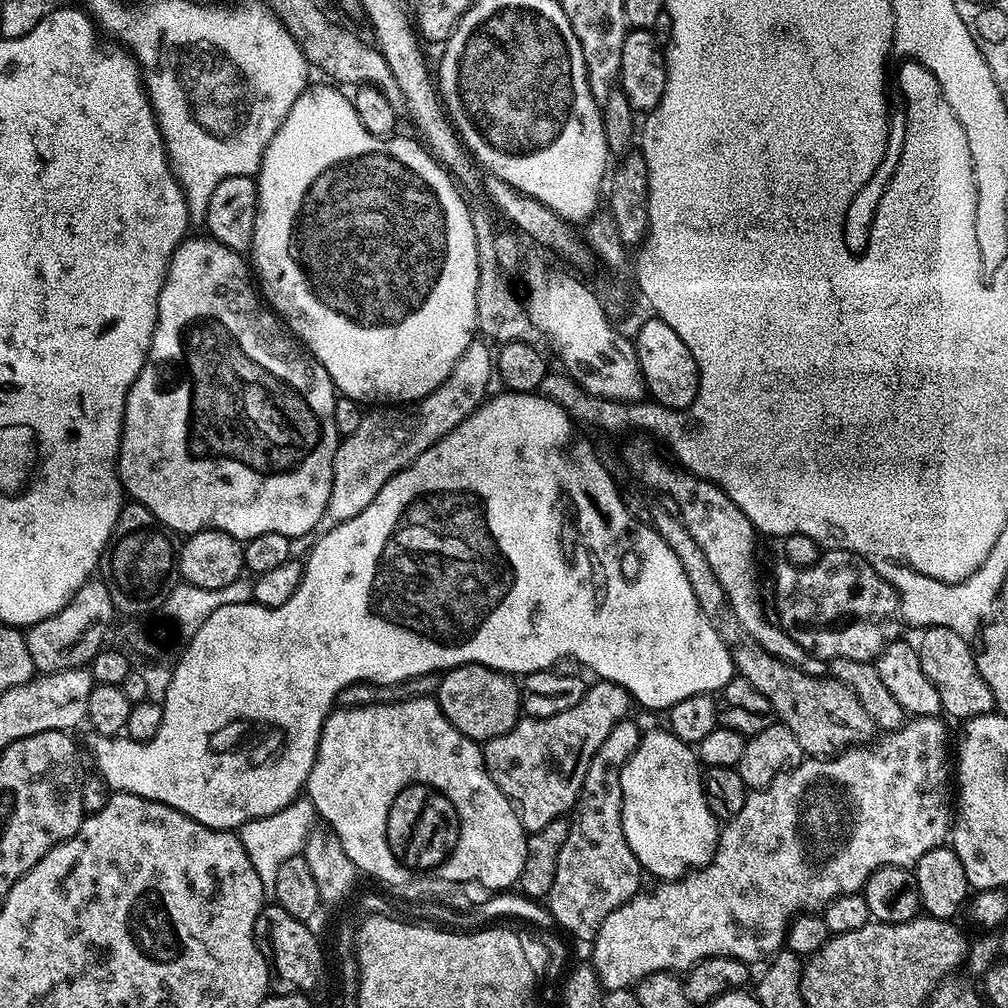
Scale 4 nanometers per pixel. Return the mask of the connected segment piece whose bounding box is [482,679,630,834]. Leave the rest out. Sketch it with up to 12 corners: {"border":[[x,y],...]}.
{"border":[[585,687],[483,745],[525,833],[571,813],[628,691]]}

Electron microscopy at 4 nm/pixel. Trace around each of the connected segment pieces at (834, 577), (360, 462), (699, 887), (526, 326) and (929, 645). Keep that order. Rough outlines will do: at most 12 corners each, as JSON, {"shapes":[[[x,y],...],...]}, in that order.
{"shapes":[[[841,548],[780,562],[774,620],[825,662],[875,661],[900,594]],[[472,339],[426,398],[365,411],[336,447],[329,521],[484,403],[494,352]],[[909,719],[749,791],[705,868],[590,944],[601,988],[763,961],[801,910],[949,839]],[[487,207],[471,209],[477,331],[498,344],[539,345],[498,262]],[[925,627],[918,651],[943,715],[959,722],[996,706],[973,645]]]}

